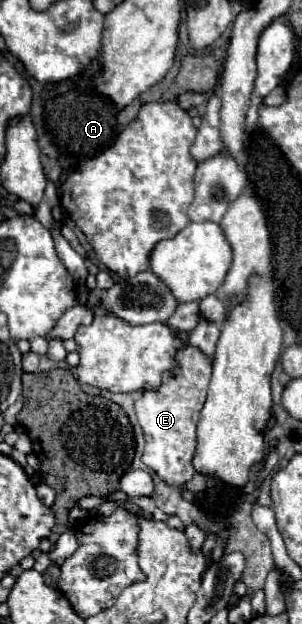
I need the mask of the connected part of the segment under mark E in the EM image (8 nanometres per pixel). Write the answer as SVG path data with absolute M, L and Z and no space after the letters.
M193 346L181 348L177 352L177 360L179 368L163 374L161 388L143 392L143 398L135 404L135 412L145 432L143 462L151 470L155 470L163 482L171 486L185 486L185 482L189 482L195 474L195 468L191 464L197 446L195 428L199 420L199 410L205 404L213 360Z

